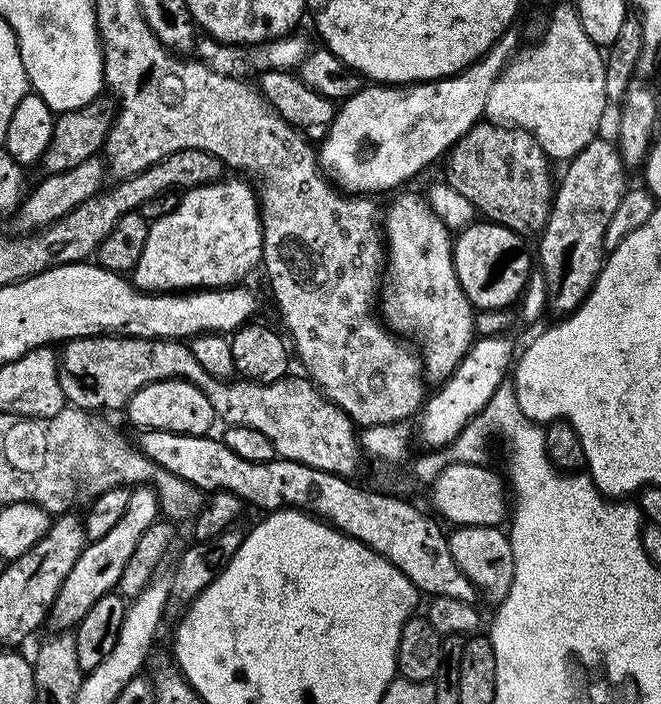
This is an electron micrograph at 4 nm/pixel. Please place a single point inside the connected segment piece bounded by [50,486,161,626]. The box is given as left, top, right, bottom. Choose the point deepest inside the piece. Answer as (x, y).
(99, 568)

